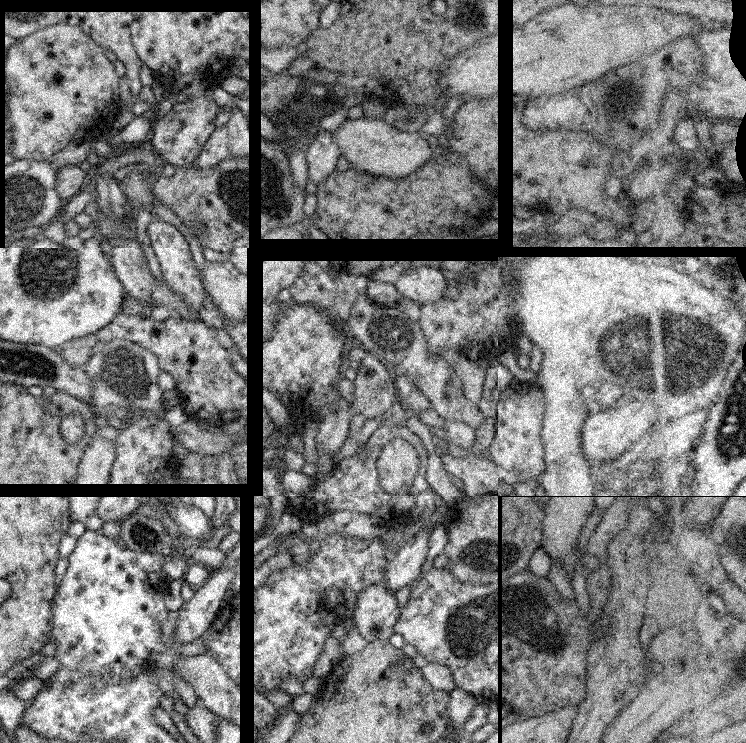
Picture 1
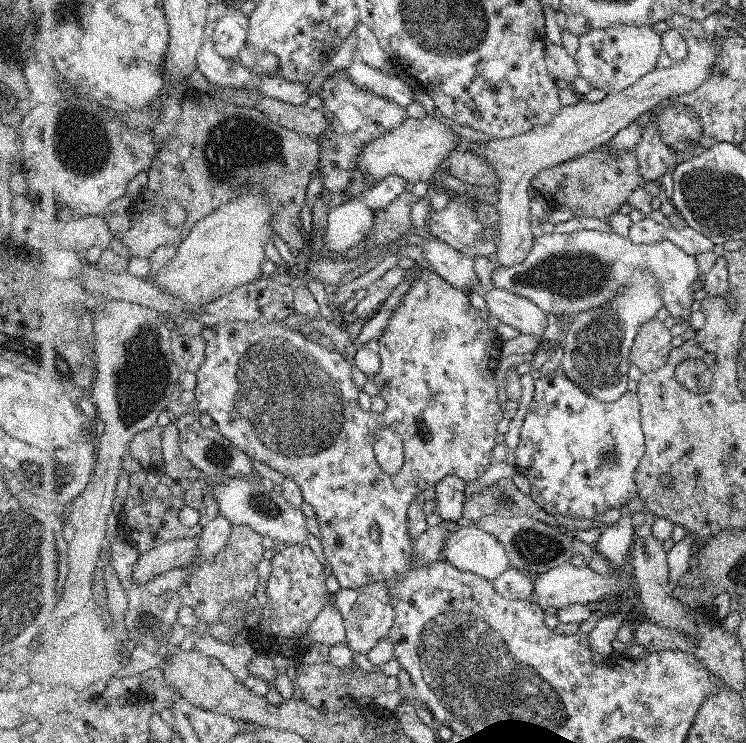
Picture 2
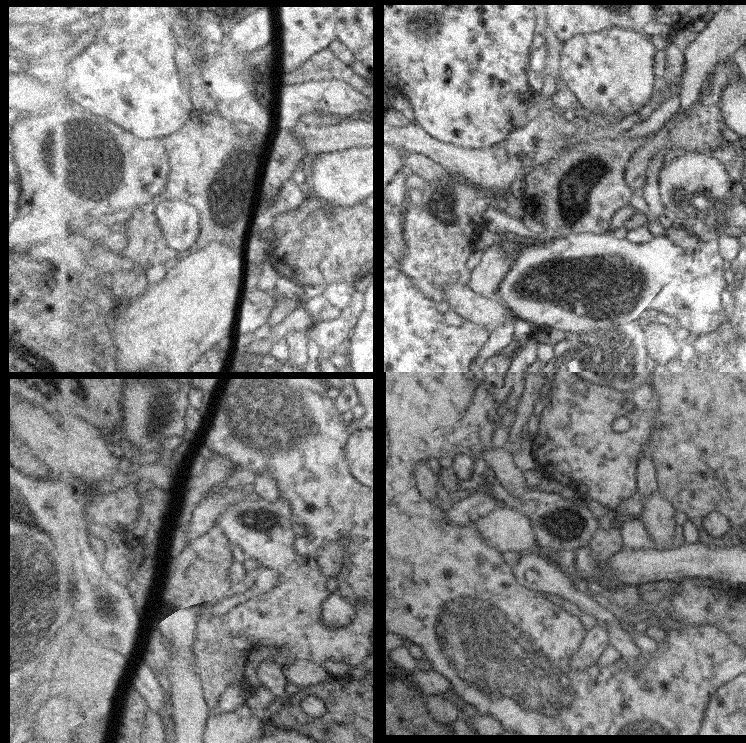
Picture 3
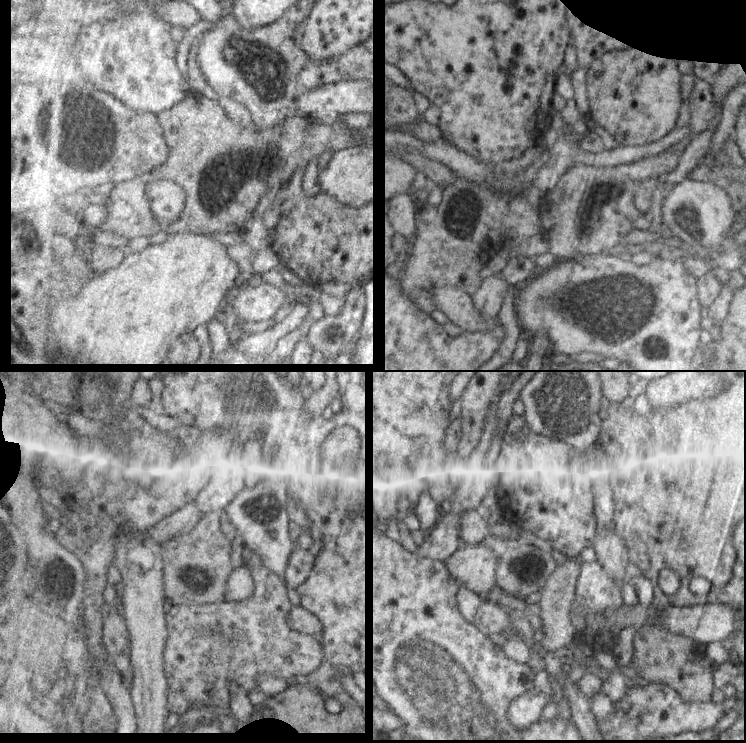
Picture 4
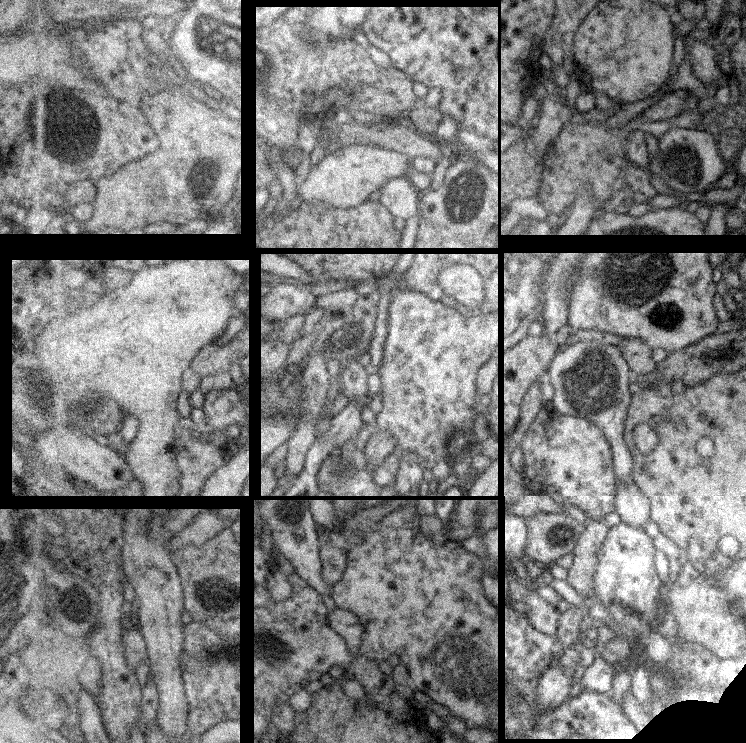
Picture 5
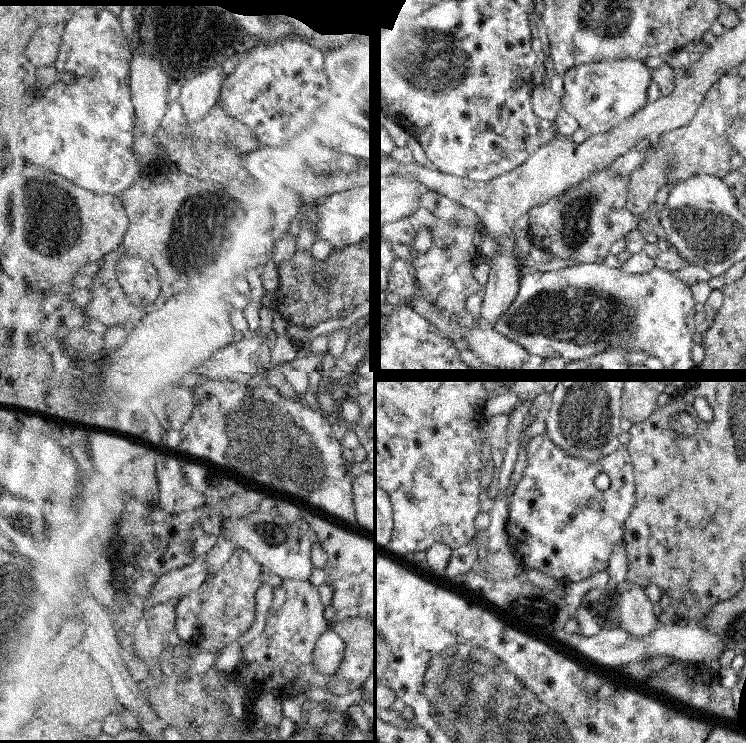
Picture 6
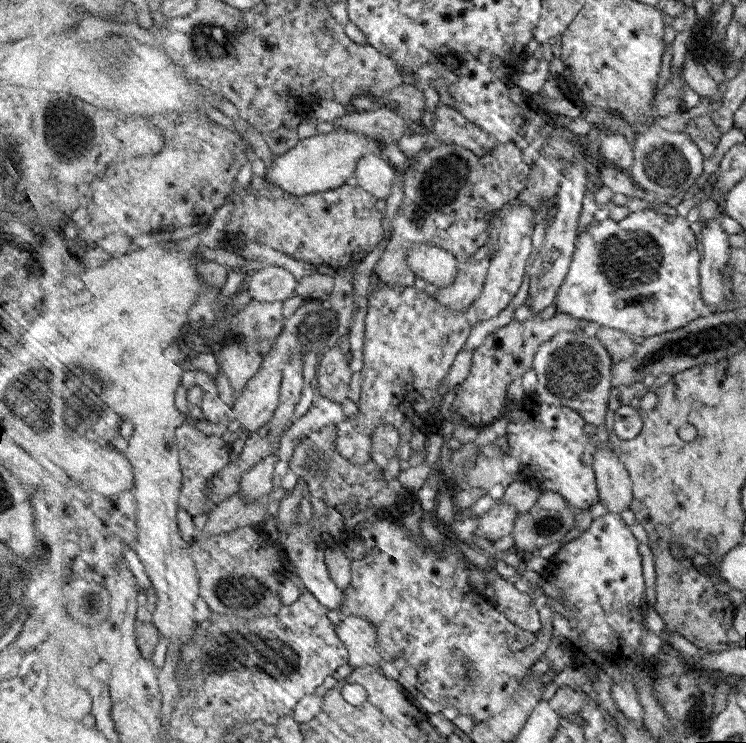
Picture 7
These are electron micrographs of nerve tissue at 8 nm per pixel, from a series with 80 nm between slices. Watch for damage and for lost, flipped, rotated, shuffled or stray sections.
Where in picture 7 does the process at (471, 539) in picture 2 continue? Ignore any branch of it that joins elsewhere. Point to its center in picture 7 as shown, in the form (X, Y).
(499, 522)

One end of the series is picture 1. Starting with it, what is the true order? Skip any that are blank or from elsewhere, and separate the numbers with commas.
1, 7, 5, 4, 3, 6, 2

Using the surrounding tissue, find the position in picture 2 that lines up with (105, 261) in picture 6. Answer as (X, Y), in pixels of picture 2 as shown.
(134, 187)

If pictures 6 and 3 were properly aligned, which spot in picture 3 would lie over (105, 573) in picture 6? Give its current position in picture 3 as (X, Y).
(128, 559)

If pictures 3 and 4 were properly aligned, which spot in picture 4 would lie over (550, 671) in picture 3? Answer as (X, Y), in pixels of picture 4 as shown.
(498, 715)

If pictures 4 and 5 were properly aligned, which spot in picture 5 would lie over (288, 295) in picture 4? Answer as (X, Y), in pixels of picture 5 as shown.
(304, 296)

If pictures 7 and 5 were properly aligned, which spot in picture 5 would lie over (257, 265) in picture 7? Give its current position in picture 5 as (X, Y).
(279, 281)

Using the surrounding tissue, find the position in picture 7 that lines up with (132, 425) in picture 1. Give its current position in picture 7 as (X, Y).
(566, 424)

